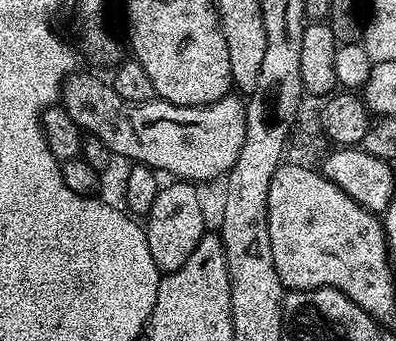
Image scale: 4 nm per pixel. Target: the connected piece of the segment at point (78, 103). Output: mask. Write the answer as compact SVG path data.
M79 74L68 75L63 83L61 105L69 113L69 117L73 117L80 131L92 135L102 146L104 143L113 154L120 155L123 159L132 159L132 164L154 167L159 173L168 171L176 180L204 185L203 183L217 178L218 175L219 178L226 176L237 161L241 147L245 145L247 109L244 100L238 99L238 94L228 93L223 99L196 107L173 105L158 97L150 99L148 103L126 103L106 78L98 79L95 75Z

